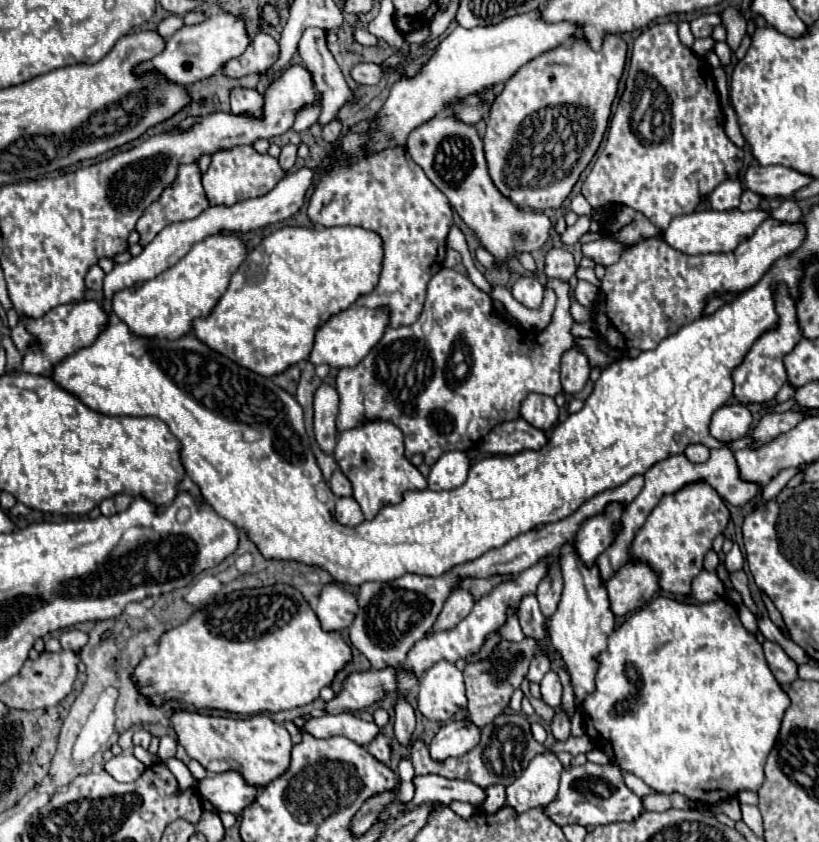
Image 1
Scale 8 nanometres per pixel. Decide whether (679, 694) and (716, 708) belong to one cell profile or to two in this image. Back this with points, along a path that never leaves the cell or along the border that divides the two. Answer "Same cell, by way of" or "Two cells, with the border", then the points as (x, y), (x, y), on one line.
Same cell, by way of (713, 703)

